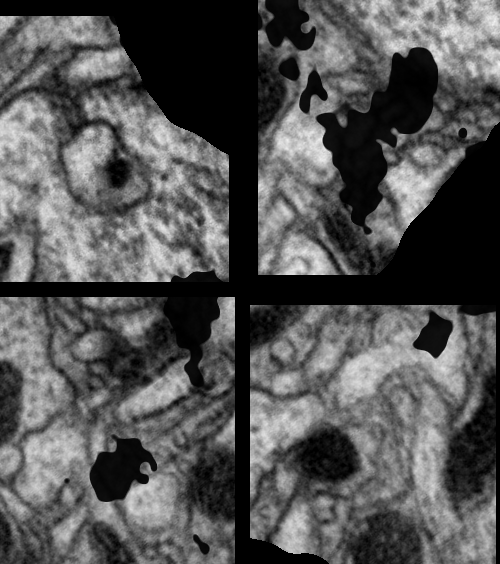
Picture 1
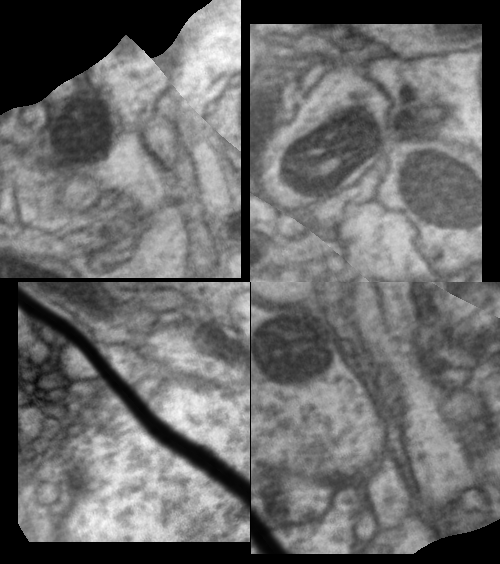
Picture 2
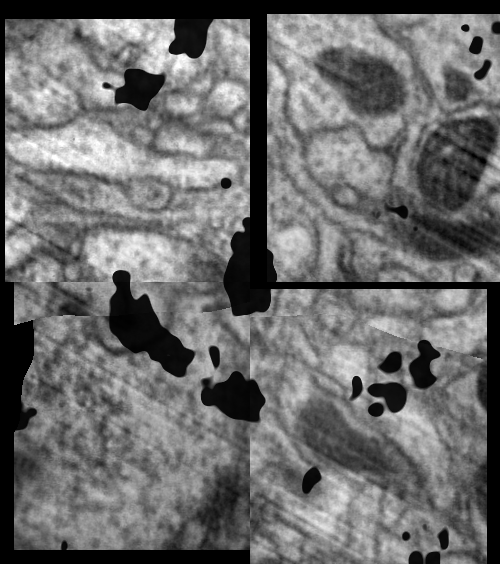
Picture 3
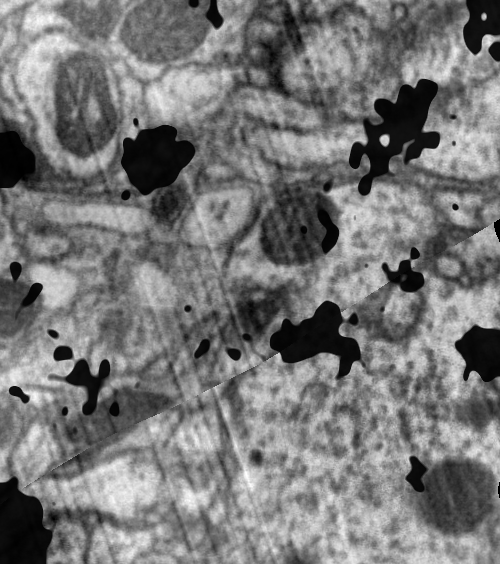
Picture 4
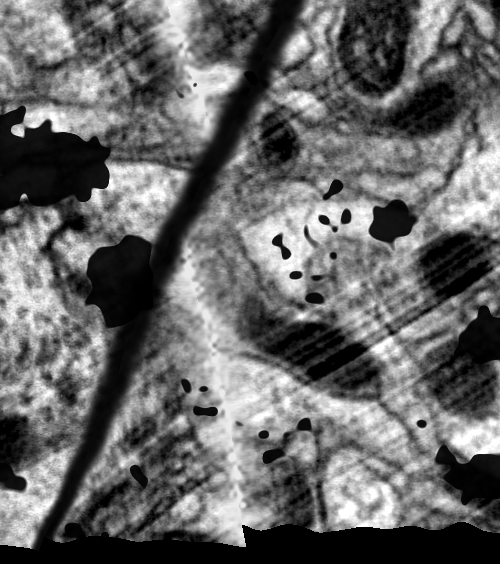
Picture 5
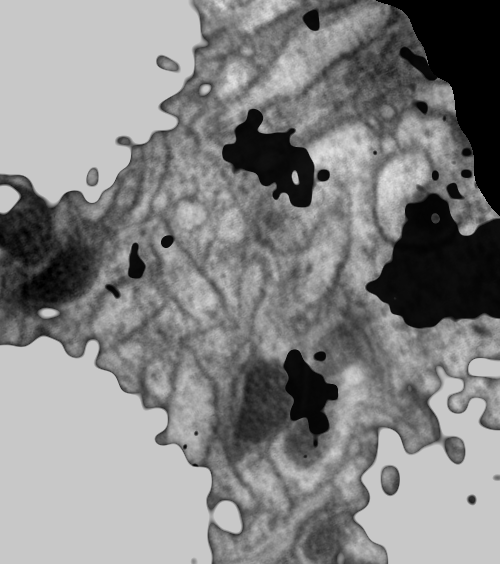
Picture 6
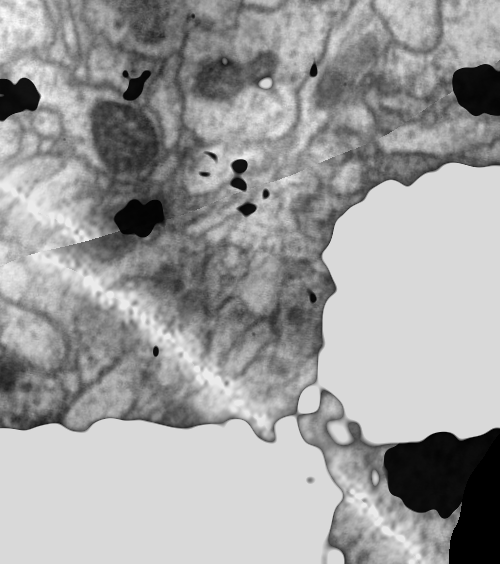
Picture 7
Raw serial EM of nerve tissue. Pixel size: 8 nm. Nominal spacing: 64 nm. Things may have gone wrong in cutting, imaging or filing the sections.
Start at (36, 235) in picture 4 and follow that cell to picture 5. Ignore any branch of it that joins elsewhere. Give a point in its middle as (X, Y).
(400, 191)

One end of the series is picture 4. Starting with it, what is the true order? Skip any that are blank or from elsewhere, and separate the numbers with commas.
4, 2, 5, 1, 3, 6, 7

